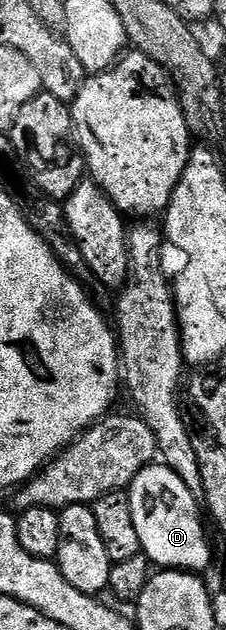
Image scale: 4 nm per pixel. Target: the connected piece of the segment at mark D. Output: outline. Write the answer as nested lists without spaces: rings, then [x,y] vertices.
[[[161,463],[145,465],[136,479],[132,479],[128,492],[132,503],[132,520],[136,522],[136,531],[140,534],[142,552],[151,563],[162,569],[183,571],[203,571],[209,567],[210,541],[202,526],[199,498],[184,487],[176,471]]]

